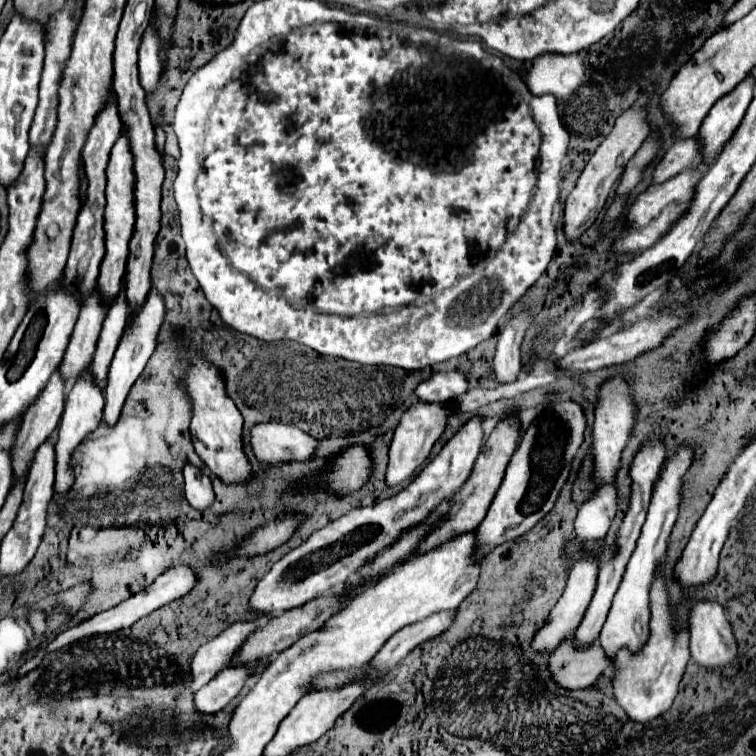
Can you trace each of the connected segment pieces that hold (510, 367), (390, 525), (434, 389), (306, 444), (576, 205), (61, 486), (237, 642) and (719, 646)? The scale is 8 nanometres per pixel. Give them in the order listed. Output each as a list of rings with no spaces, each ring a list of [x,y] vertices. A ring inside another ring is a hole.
[[[525,309],[511,317],[499,329],[499,341],[495,349],[495,375],[501,385],[513,383],[521,369],[521,341],[533,323],[533,311]]]
[[[479,415],[469,419],[443,445],[437,457],[433,457],[423,467],[423,471],[395,497],[389,497],[371,507],[351,509],[337,521],[313,533],[305,543],[285,553],[285,557],[271,567],[271,571],[257,583],[255,591],[251,593],[249,597],[251,613],[259,615],[259,613],[289,611],[309,603],[315,597],[327,597],[327,593],[339,591],[347,581],[353,581],[359,569],[363,569],[363,565],[367,565],[367,561],[371,561],[375,553],[395,543],[405,529],[425,521],[435,507],[449,501],[451,495],[455,495],[461,489],[483,447],[485,431],[481,423],[483,417]]]
[[[437,371],[431,373],[423,383],[417,385],[415,397],[421,401],[449,401],[453,397],[459,397],[469,387],[467,377],[463,371]]]
[[[263,423],[251,429],[251,449],[261,463],[281,465],[297,459],[307,461],[315,451],[317,439],[293,425]]]
[[[641,97],[633,109],[629,109],[627,113],[623,113],[613,131],[605,137],[605,141],[599,145],[597,153],[587,161],[575,189],[571,191],[571,195],[567,197],[567,205],[565,205],[565,235],[569,239],[577,239],[599,215],[599,211],[603,209],[611,187],[615,185],[615,181],[619,179],[619,175],[623,173],[627,161],[637,153],[639,145],[647,139],[649,135],[649,125],[647,125],[647,111],[645,111],[645,103],[647,97]]]
[[[85,371],[83,377],[73,385],[73,389],[67,395],[65,411],[63,411],[63,417],[59,423],[59,433],[57,433],[57,443],[55,443],[55,485],[53,485],[55,493],[63,495],[73,487],[75,475],[73,475],[73,467],[71,467],[71,455],[81,445],[81,441],[99,427],[99,423],[103,419],[103,405],[105,405],[105,399],[103,399],[101,389],[93,383],[89,371]]]
[[[257,621],[247,623],[233,623],[227,631],[223,631],[219,637],[207,641],[197,649],[191,661],[191,689],[199,691],[215,673],[225,669],[231,663],[231,657],[237,653],[237,649],[243,645],[243,641],[259,627]]]
[[[695,599],[689,609],[689,625],[691,661],[703,667],[717,667],[737,657],[737,641],[723,605],[709,599]]]

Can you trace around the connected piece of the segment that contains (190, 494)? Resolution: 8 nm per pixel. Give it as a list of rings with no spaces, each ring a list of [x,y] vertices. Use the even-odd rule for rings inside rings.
[[[185,465],[183,467],[183,477],[185,477],[185,497],[195,509],[207,509],[215,501],[213,489],[211,489],[211,477],[203,473],[195,465]]]

